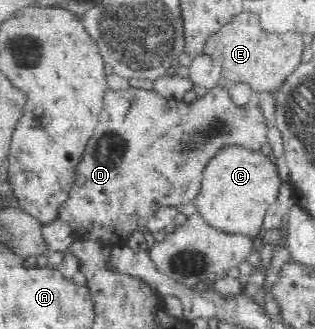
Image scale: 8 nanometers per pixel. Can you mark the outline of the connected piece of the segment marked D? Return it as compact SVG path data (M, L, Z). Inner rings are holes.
M129 86L127 89L108 89L104 94L105 102L98 117L98 123L88 139L80 159L74 167L74 179L64 197L64 201L56 207L56 219L65 221L75 233L94 242L111 242L130 236L135 231L142 231L147 225L147 219L160 205L182 206L193 202L201 187L203 167L222 143L234 143L248 148L266 146L265 118L254 101L248 107L236 107L229 103L224 90L210 90L205 96L191 104L176 98L163 98L158 92ZM156 117L162 117L158 123ZM166 125L172 127L164 131ZM126 127L136 133L128 135ZM120 137L126 143L124 155L120 159Z

